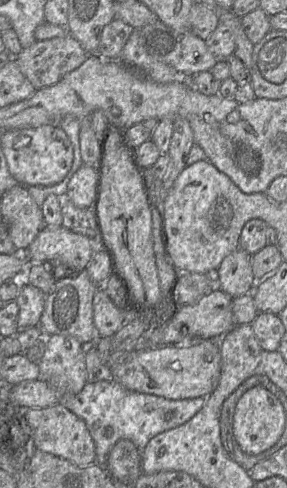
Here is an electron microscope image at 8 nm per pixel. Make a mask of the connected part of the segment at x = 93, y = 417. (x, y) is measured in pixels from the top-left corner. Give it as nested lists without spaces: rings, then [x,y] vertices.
[[[113,379],[88,382],[75,395],[62,395],[60,403],[80,417],[93,438],[96,463],[106,469],[108,454],[122,439],[131,440],[140,452],[156,435],[189,421],[205,404],[206,397],[171,400],[164,397],[130,391]]]

